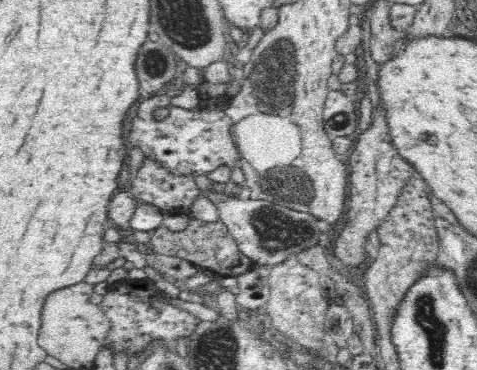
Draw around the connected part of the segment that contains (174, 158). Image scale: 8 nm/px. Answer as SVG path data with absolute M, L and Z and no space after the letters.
M165 91L140 102L129 122L131 128L127 130L127 142L132 148L139 148L145 160L151 159L179 177L191 175L195 180L197 176L207 176L220 166L226 166L231 172L238 166L240 153L232 137L234 123L226 114L228 100L225 96L213 98L208 94L202 94L200 97L197 107L192 110L171 106L169 116L165 120L153 118L153 112L157 108L169 106L170 98Z

